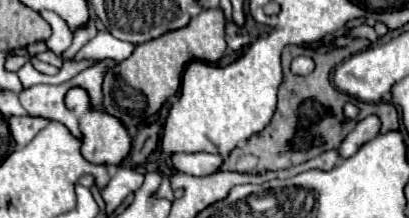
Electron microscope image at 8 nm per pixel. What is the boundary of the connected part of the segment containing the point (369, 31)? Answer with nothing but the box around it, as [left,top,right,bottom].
[347,24,377,44]

